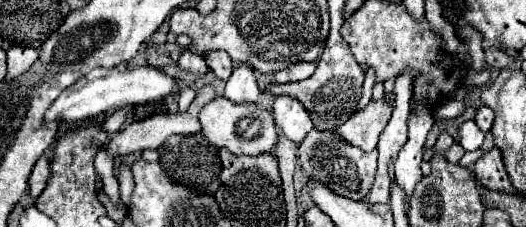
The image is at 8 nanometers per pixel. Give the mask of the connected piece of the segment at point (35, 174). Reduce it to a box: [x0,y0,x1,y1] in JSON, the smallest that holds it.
[28,155,50,199]

